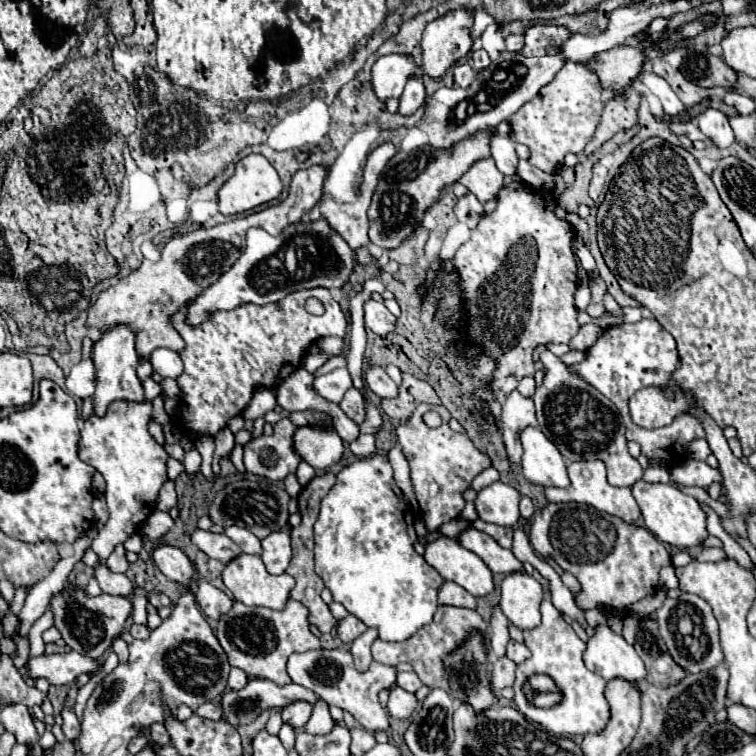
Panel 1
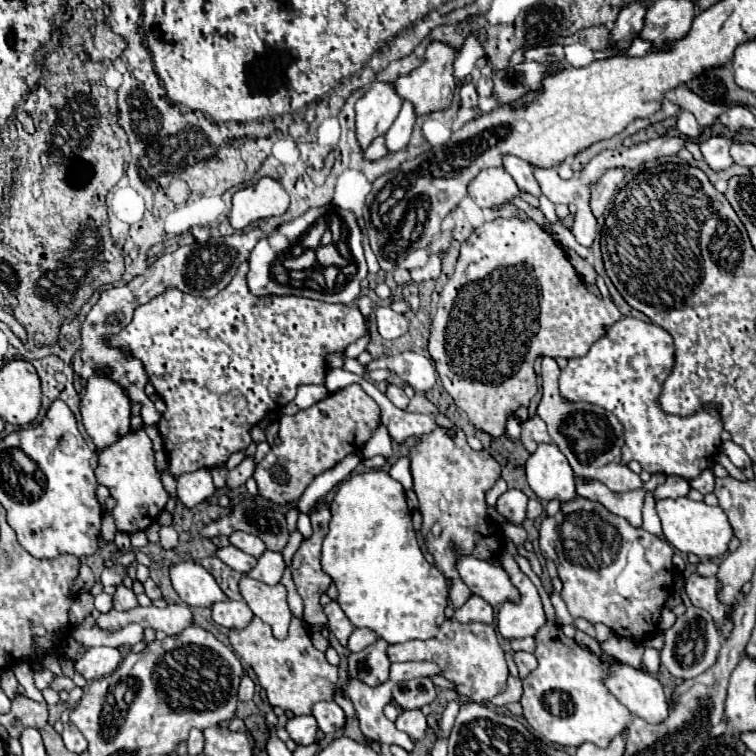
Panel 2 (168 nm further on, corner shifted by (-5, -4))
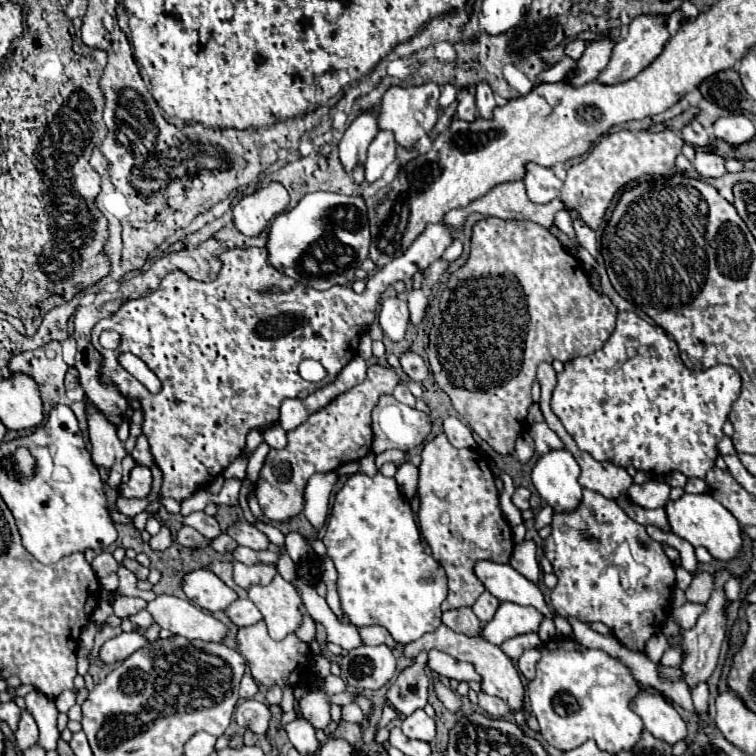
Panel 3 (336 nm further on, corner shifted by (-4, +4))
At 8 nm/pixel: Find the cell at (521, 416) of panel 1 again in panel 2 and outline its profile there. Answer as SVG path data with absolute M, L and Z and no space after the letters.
M539 415L523 421L521 429L523 429L521 431L521 441L523 441L523 445L525 445L525 449L529 453L533 453L539 443L551 443L551 437L549 437L549 433L545 429L545 423L543 423L543 419Z

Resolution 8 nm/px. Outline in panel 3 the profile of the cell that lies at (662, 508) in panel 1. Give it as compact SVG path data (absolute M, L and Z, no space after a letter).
M686 493L676 501L668 501L664 509L666 509L666 517L668 517L668 525L670 525L672 533L678 535L680 539L688 541L694 547L698 547L698 545L706 547L714 559L728 561L728 559L736 557L736 553L740 551L742 529L740 529L736 517L726 507L722 507L712 495L708 495L708 493L688 495Z

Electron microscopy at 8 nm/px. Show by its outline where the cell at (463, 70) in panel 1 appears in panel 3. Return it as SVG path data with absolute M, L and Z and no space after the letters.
M460 89L456 117L458 119L466 119L466 121L476 119L476 101L474 101L474 95L468 89Z

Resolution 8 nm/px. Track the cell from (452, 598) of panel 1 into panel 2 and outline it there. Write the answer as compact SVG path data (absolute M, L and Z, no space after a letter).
M473 595L461 609L455 611L455 619L457 619L459 623L477 621L477 623L487 623L487 625L491 625L491 623L493 623L493 617L495 617L493 607L491 607L485 599L481 599L481 597L477 597L477 595Z

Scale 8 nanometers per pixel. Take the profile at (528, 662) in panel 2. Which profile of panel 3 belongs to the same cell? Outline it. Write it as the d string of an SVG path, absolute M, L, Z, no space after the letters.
M528 649L528 651L524 651L522 657L518 659L518 669L522 671L522 675L524 675L528 681L534 679L534 667L536 667L538 659L540 659L540 651L538 651L538 649Z

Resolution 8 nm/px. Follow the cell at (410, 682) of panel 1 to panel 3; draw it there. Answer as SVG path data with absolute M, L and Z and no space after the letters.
M420 653L414 659L414 663L402 669L390 683L386 697L398 713L410 715L428 703L430 677L426 675L424 667L426 667L426 653Z

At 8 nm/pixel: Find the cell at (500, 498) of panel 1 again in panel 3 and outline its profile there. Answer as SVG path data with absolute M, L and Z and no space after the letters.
M516 487L516 491L514 491L514 495L512 495L512 503L520 509L520 511L524 511L524 509L530 509L530 505L528 505L528 499L530 499L530 491L526 489L526 487Z

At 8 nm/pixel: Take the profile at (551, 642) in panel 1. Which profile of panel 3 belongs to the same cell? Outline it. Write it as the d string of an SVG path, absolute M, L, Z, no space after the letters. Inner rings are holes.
M554 637L548 643L542 643L540 653L542 659L536 665L536 677L528 683L528 699L530 709L534 711L539 723L540 733L548 745L560 751L570 751L582 745L586 739L594 739L600 749L610 751L612 755L634 747L644 725L628 705L630 699L638 693L638 683L630 671L604 651L588 649L566 637ZM560 691L574 695L578 711L566 717L560 717L554 711L552 699Z

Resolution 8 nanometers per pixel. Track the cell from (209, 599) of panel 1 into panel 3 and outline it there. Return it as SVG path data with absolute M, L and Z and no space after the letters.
M236 599L234 603L230 603L226 607L226 615L238 627L254 625L256 621L262 619L262 613L258 611L258 607L250 599Z

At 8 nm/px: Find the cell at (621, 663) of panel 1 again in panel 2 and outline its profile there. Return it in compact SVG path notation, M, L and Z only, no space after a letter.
M609 663L611 675L605 687L613 697L623 703L633 715L647 723L663 723L669 715L669 705L661 683L647 671L635 671L625 663Z

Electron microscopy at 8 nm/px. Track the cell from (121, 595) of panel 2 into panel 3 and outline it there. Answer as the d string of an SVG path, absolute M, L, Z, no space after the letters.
M122 595L122 597L118 597L118 599L114 601L114 615L118 615L118 617L128 617L128 615L138 613L138 611L144 609L144 607L146 607L146 601L144 601L144 599Z

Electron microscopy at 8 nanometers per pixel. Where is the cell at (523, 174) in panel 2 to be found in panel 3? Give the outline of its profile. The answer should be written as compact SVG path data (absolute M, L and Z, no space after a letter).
M526 163L526 173L524 173L524 185L526 193L534 203L548 203L560 195L562 181L554 175L552 169L540 167L536 163Z

